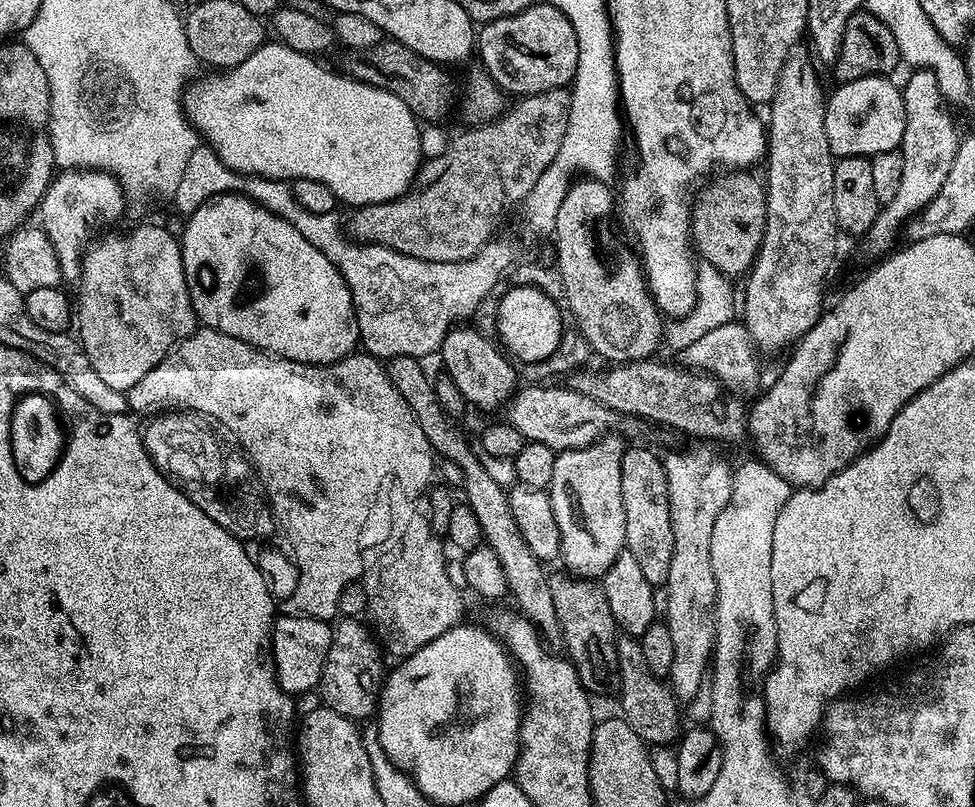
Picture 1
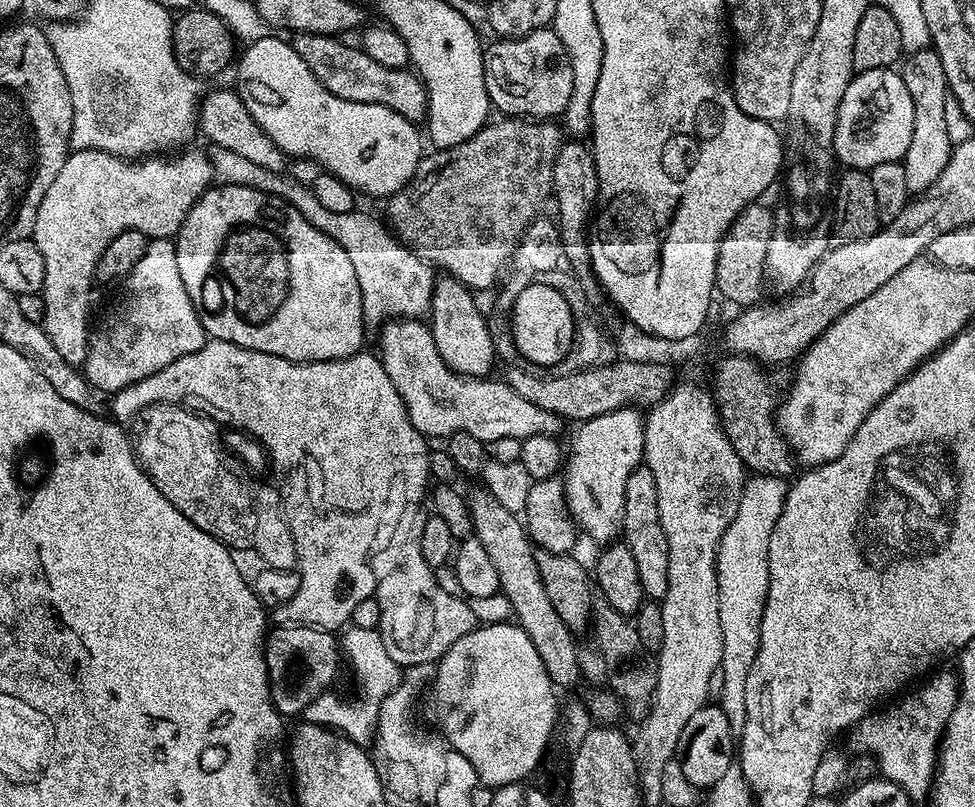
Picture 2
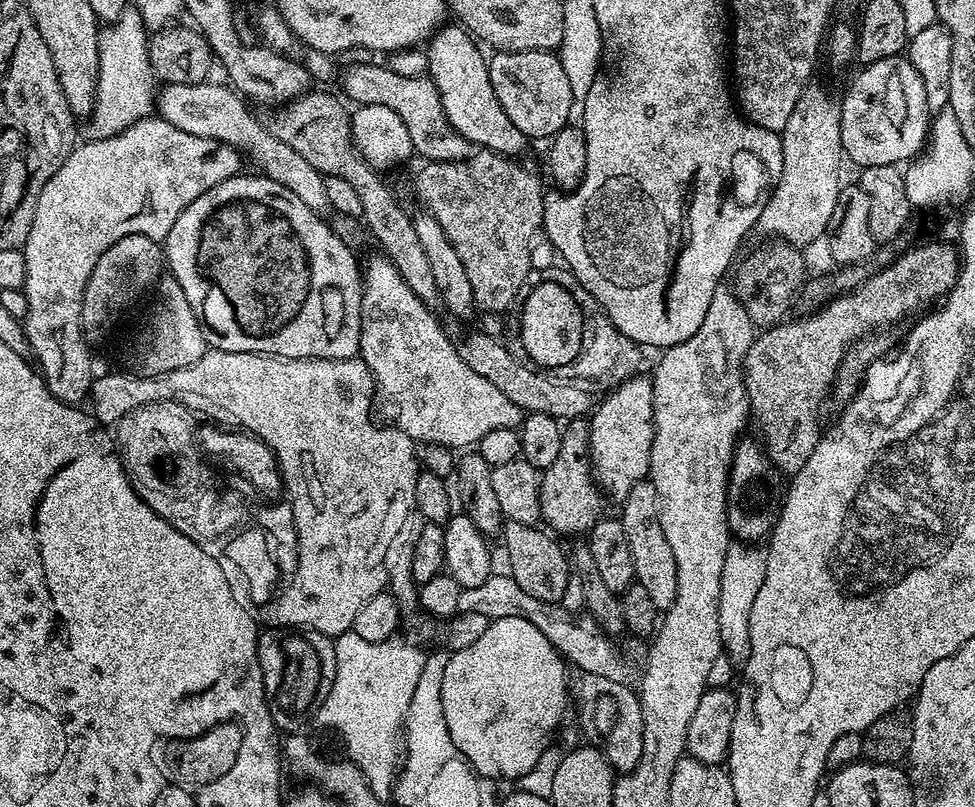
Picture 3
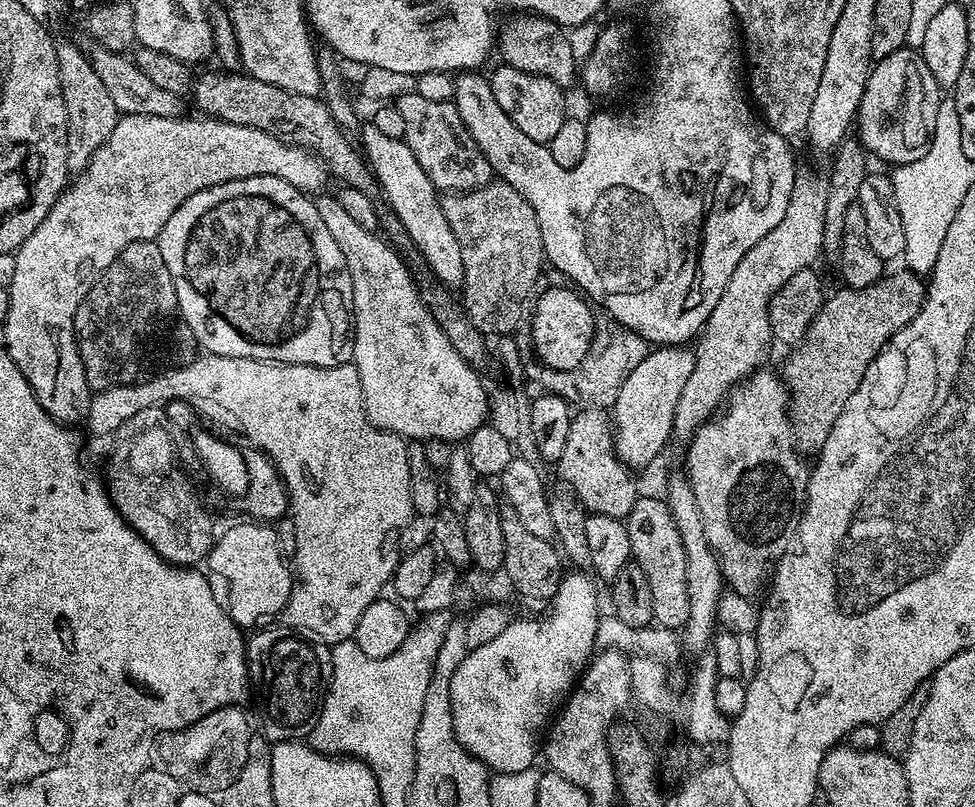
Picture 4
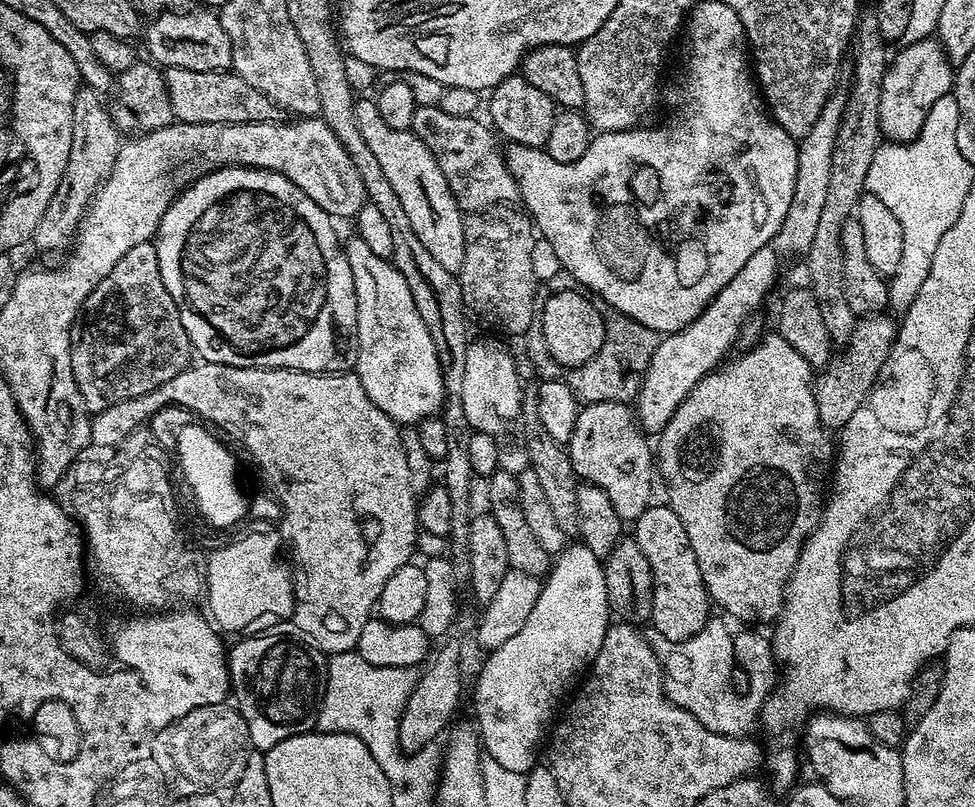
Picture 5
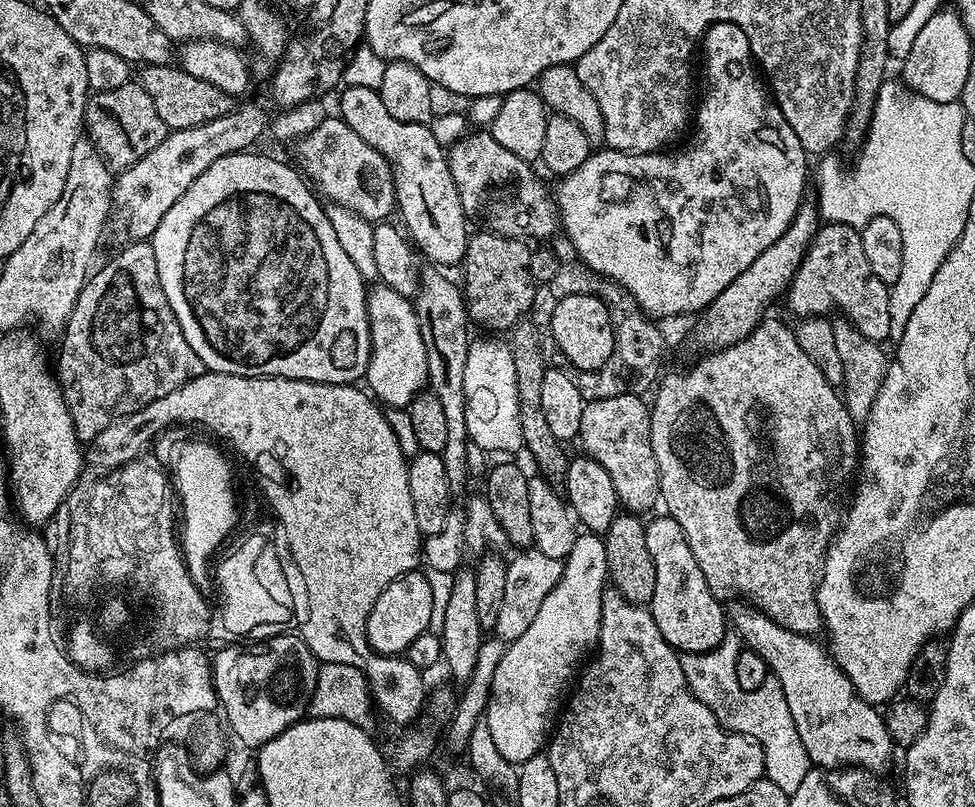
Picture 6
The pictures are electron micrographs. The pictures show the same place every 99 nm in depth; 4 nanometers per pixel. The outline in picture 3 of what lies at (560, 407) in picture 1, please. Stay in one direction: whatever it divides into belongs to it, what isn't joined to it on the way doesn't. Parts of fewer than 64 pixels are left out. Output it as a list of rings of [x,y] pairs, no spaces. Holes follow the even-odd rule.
[[[375,254],[363,269],[362,310],[360,311],[359,359],[366,362],[372,372],[375,395],[378,397],[378,412],[388,416],[392,412],[395,427],[400,428],[410,439],[425,444],[441,444],[453,450],[468,450],[479,445],[490,430],[516,428],[522,420],[522,409],[514,406],[498,386],[486,382],[482,374],[474,374],[458,354],[453,337],[444,333],[436,321],[437,313],[420,301],[418,294],[406,286],[402,274],[383,254]]]

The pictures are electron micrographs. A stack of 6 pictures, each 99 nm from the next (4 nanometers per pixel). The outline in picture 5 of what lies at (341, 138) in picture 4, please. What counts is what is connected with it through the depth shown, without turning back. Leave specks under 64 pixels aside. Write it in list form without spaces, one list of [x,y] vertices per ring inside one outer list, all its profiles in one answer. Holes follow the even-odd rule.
[[[170,68],[164,72],[164,81],[170,98],[172,115],[181,124],[249,124],[276,120],[278,116],[278,109],[270,98],[262,95],[254,86],[242,82],[242,78],[231,70],[207,72],[206,70]]]

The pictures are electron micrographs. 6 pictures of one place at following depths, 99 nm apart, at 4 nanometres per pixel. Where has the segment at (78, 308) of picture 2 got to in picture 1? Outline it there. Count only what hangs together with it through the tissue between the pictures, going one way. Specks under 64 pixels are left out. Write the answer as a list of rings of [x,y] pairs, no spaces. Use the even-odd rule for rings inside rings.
[[[64,170],[53,179],[51,186],[40,199],[39,227],[43,228],[54,254],[58,254],[58,266],[65,281],[79,281],[80,261],[93,239],[96,227],[102,222],[116,220],[124,212],[126,193],[120,183],[108,172],[91,170]]]

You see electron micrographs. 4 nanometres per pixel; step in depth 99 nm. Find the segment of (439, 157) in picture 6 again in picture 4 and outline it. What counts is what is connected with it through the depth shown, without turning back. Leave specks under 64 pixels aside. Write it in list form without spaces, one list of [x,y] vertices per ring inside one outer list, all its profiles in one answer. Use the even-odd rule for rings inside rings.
[[[374,122],[365,123],[359,136],[359,143],[379,191],[382,196],[384,192],[388,199],[390,211],[400,219],[402,226],[406,226],[406,234],[410,234],[414,246],[424,259],[424,267],[429,268],[445,288],[456,290],[459,284],[465,283],[462,246],[458,246],[458,238],[454,238],[454,230],[450,230],[450,222],[446,222],[446,214],[442,214],[441,193],[434,182],[426,178],[426,170],[418,166],[418,158],[414,158],[414,153],[403,138],[390,138],[382,134]]]

